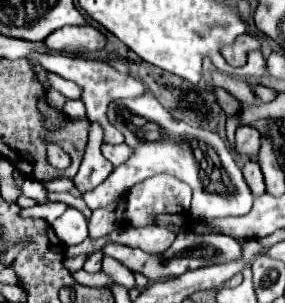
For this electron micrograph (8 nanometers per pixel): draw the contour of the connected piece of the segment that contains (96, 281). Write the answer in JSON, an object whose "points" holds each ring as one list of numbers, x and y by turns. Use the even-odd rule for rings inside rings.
{"points":[[76,271,76,273,74,273,74,277,76,277,76,281,78,281,80,285,86,285,86,287,108,287,108,285,112,285,112,283,114,283,114,281,112,281,112,277,110,277,110,275,106,275,104,271,98,271,98,273]]}

